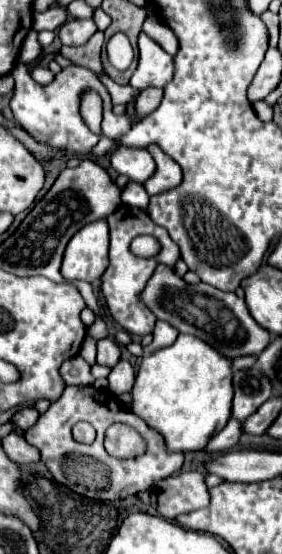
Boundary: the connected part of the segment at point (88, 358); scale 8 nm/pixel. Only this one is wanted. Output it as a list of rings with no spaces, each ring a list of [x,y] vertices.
[[[87,335],[80,350],[81,357],[91,366],[96,363],[96,343],[96,340]]]

